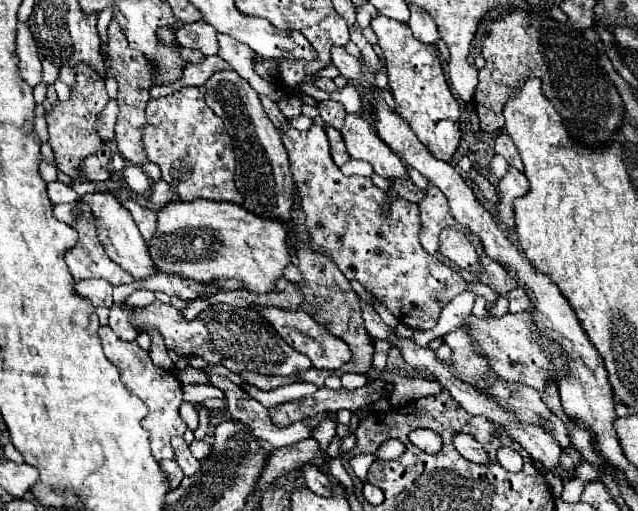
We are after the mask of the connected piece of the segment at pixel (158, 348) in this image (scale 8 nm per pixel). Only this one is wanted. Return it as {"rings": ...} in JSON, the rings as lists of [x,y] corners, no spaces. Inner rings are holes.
{"rings":[[[149,331],[149,335],[151,335],[151,339],[153,339],[153,347],[149,349],[151,359],[153,359],[159,367],[163,367],[163,369],[173,369],[173,367],[171,367],[173,361],[171,361],[169,355],[167,355],[167,347],[165,347],[161,335],[159,335],[157,331]]]}

